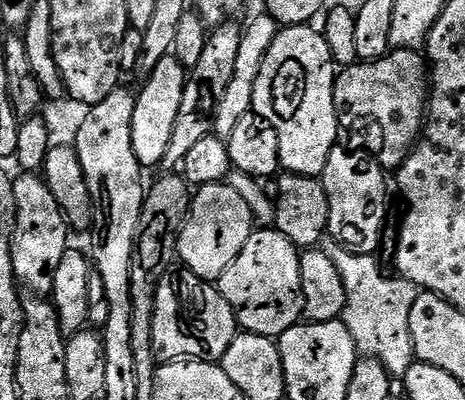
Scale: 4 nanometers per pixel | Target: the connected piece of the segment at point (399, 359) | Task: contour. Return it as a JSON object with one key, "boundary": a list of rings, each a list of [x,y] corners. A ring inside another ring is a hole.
{"boundary":[[[339,244],[333,247],[330,253],[346,288],[342,321],[350,336],[354,336],[357,351],[363,357],[378,360],[389,374],[402,376],[417,361],[414,340],[410,336],[410,308],[414,308],[417,286],[405,278],[388,275],[380,267],[376,254],[353,252]]]}

